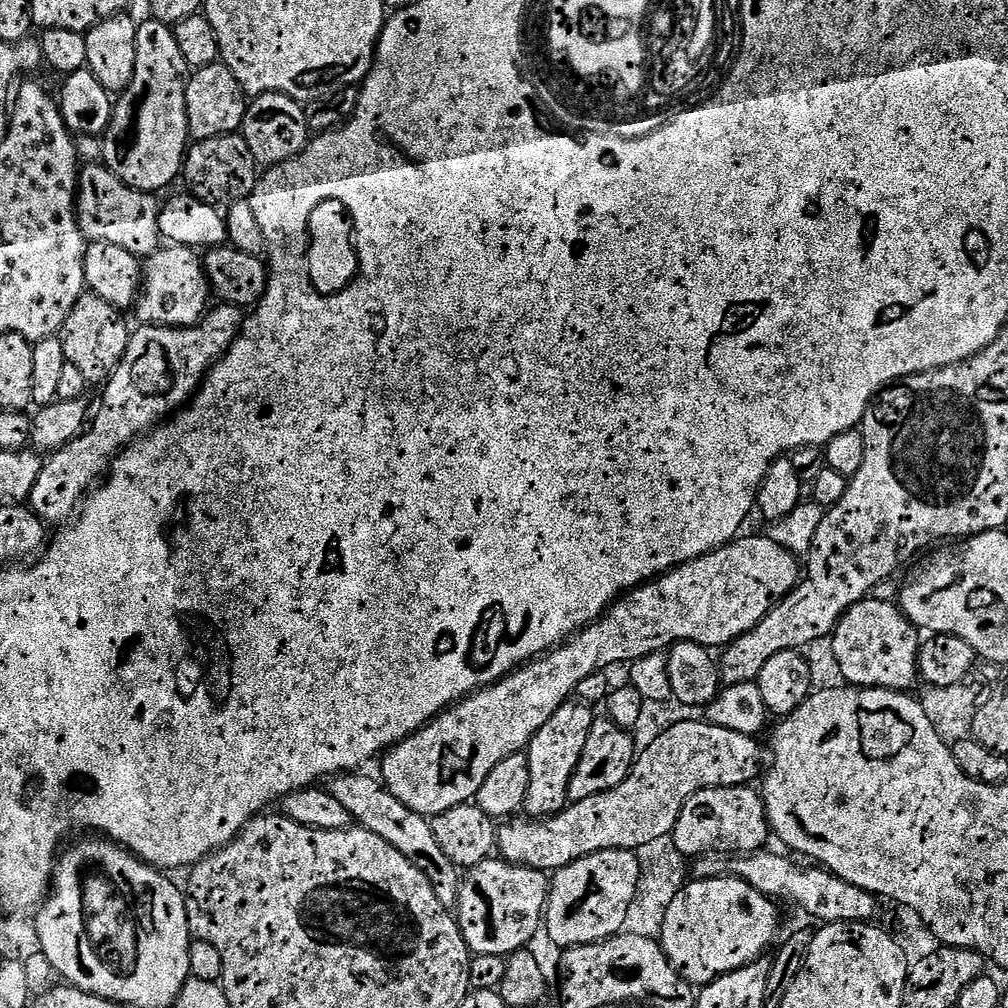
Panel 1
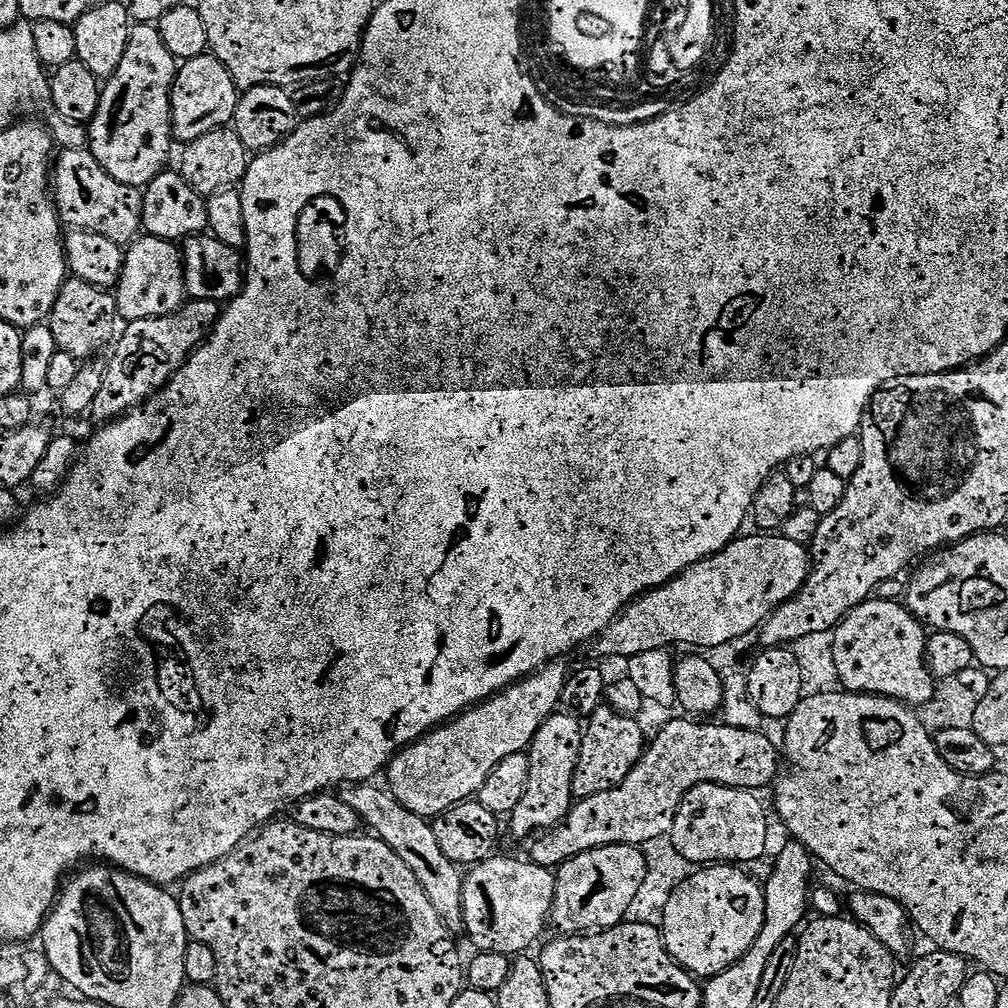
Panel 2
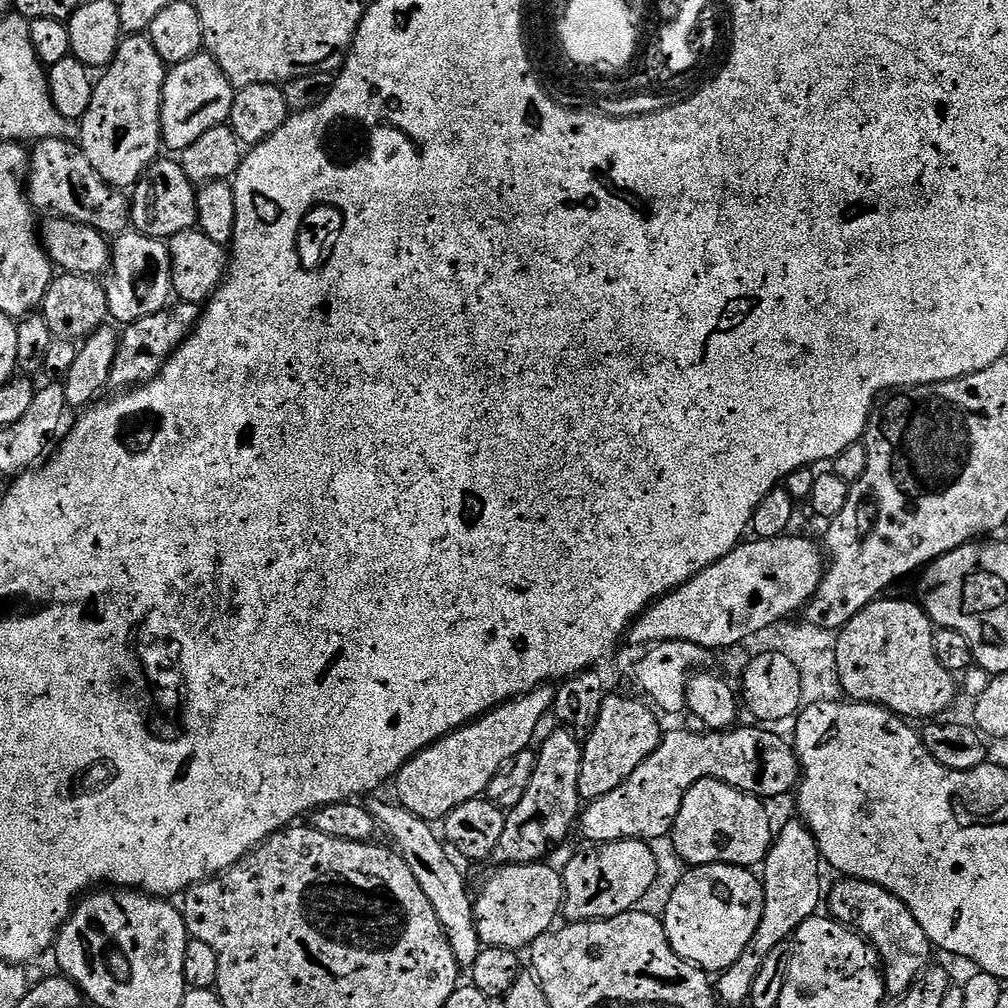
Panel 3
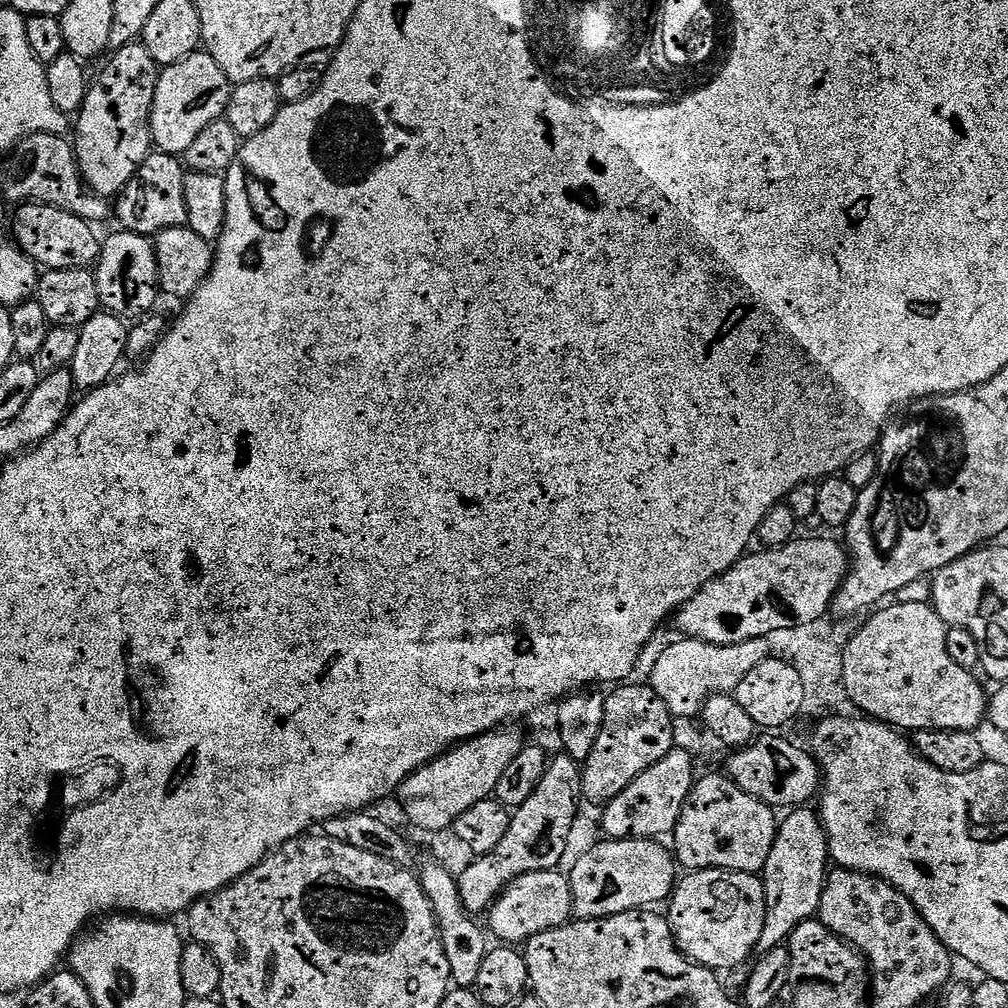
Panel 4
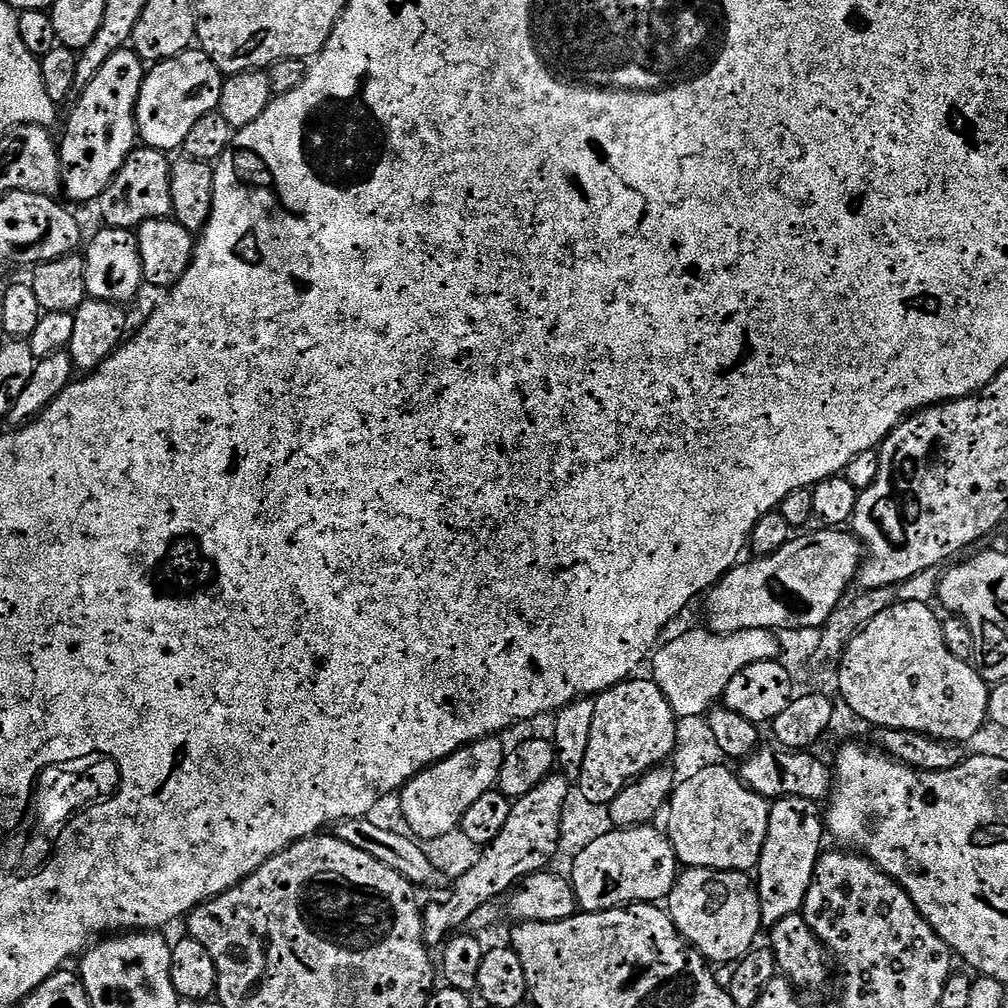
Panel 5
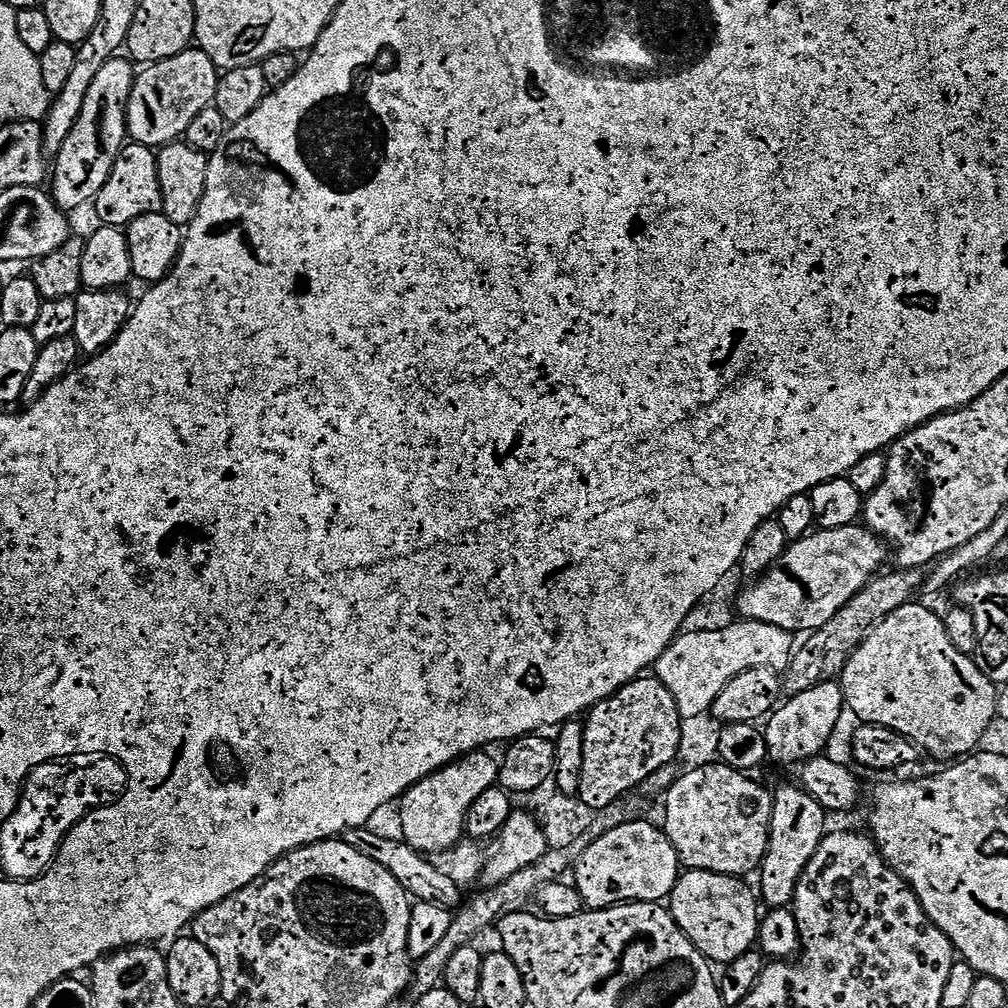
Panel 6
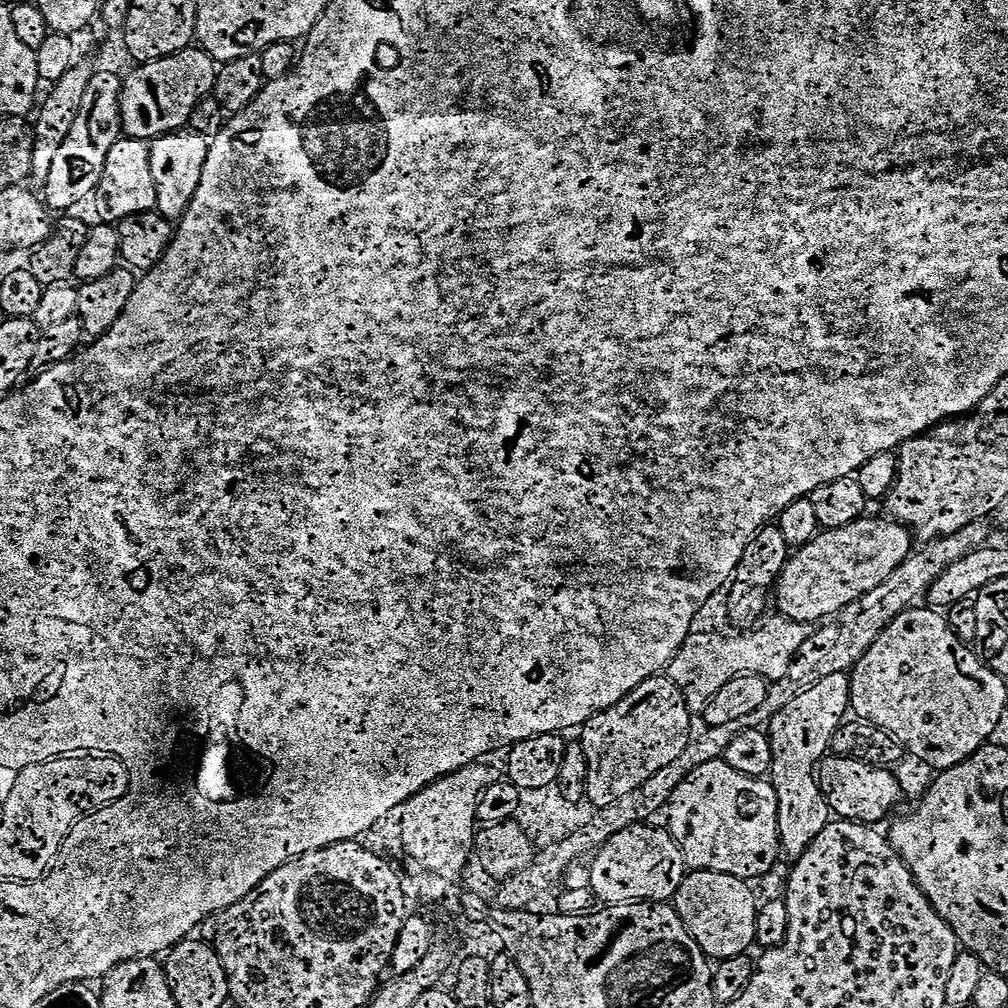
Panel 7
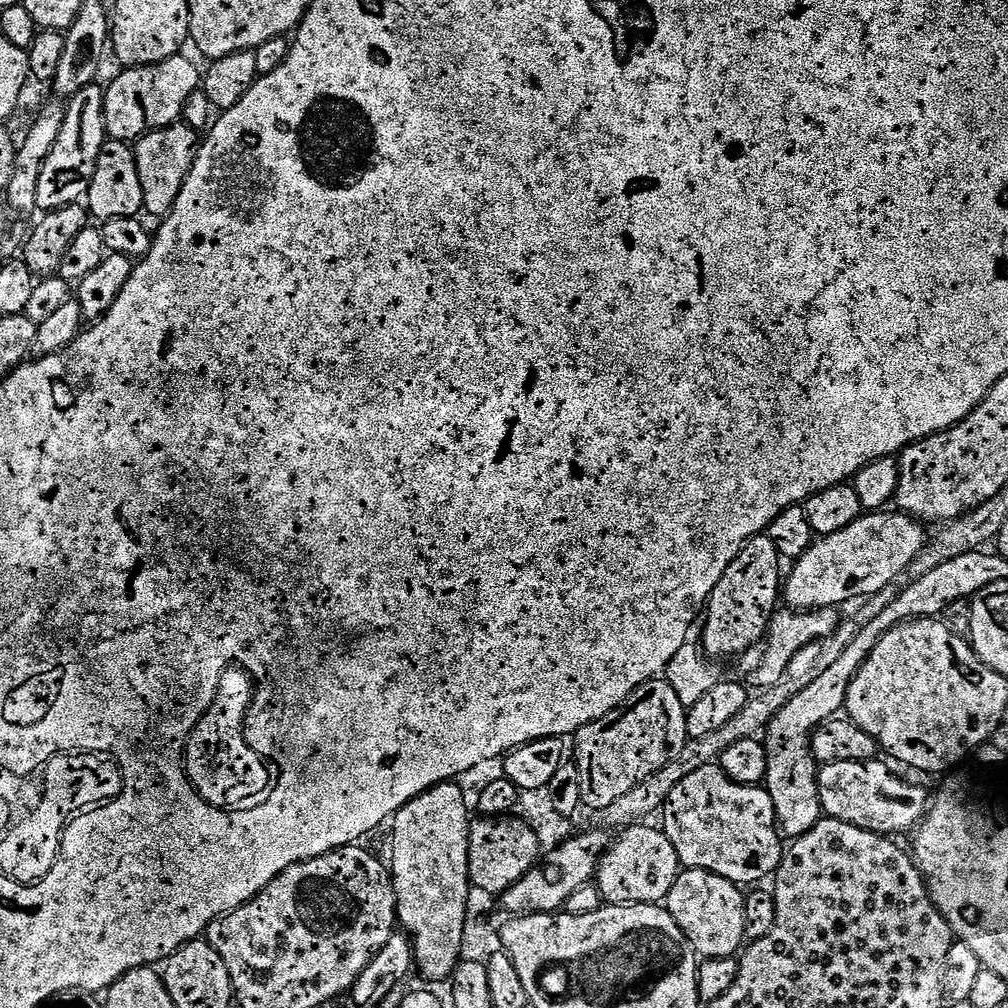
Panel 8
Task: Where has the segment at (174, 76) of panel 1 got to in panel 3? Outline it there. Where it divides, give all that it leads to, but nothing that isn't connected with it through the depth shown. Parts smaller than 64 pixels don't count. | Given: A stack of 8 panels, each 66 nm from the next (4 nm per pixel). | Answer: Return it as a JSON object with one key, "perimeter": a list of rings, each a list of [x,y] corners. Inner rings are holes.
{"perimeter":[[[146,34],[125,35],[116,48],[114,58],[107,68],[103,69],[101,76],[104,77],[101,80],[99,77],[95,81],[90,98],[90,110],[86,110],[86,114],[78,122],[78,143],[86,154],[90,166],[94,166],[94,170],[98,170],[103,180],[114,188],[131,189],[140,180],[141,174],[161,155],[160,106],[165,75],[165,62],[158,54],[158,50],[154,50],[151,38]]]}

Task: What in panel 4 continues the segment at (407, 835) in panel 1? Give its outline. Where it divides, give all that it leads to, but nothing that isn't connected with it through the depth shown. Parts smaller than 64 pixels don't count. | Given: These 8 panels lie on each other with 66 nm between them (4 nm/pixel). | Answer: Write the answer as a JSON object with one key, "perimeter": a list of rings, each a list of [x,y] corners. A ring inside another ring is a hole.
{"perimeter":[[[428,856],[420,865],[415,865],[414,871],[420,881],[422,890],[428,895],[428,901],[432,903],[432,909],[436,915],[442,950],[446,954],[446,962],[450,964],[451,983],[457,988],[472,988],[479,979],[486,955],[486,945],[484,946],[485,929],[483,927],[480,929],[472,921],[475,919],[469,914],[460,898],[456,876],[446,865],[439,864],[434,857]]]}

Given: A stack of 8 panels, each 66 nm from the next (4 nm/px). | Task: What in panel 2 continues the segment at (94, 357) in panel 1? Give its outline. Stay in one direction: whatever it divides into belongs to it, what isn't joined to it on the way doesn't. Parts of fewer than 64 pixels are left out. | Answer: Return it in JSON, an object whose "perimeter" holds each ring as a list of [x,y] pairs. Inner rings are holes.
{"perimeter":[[[76,277],[65,281],[59,296],[52,307],[46,325],[54,334],[59,351],[66,352],[77,360],[88,360],[102,348],[113,343],[118,327],[115,295]]]}

